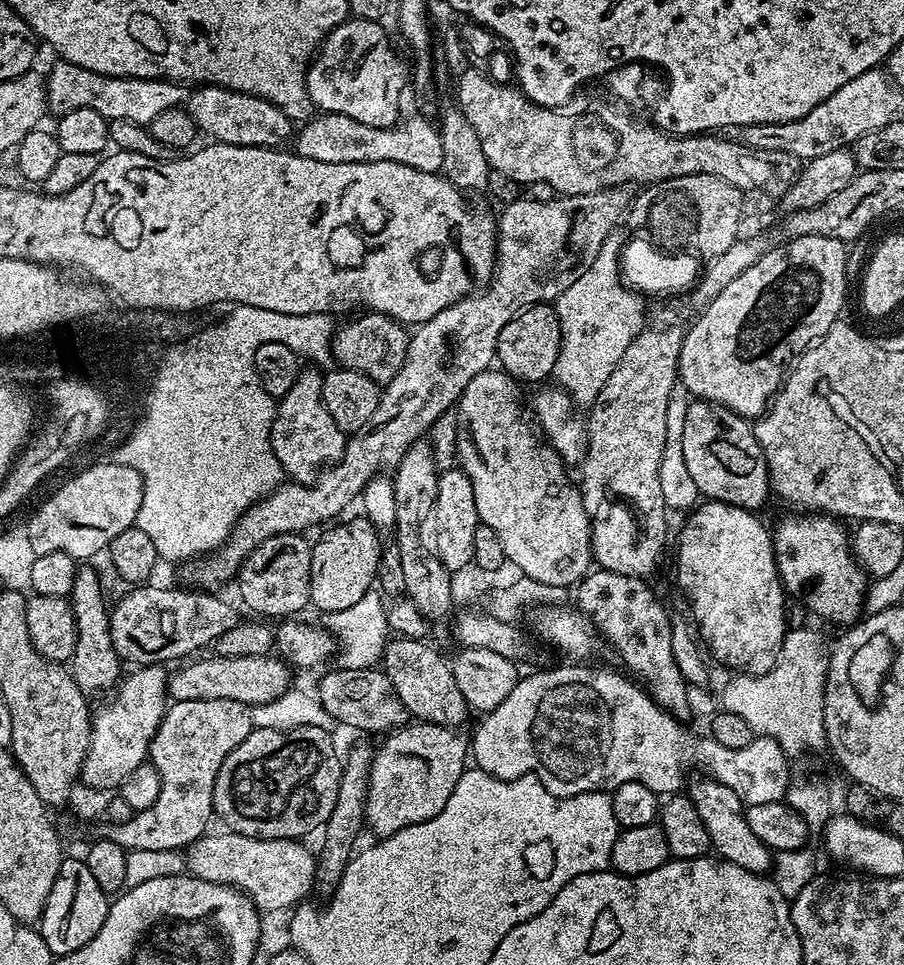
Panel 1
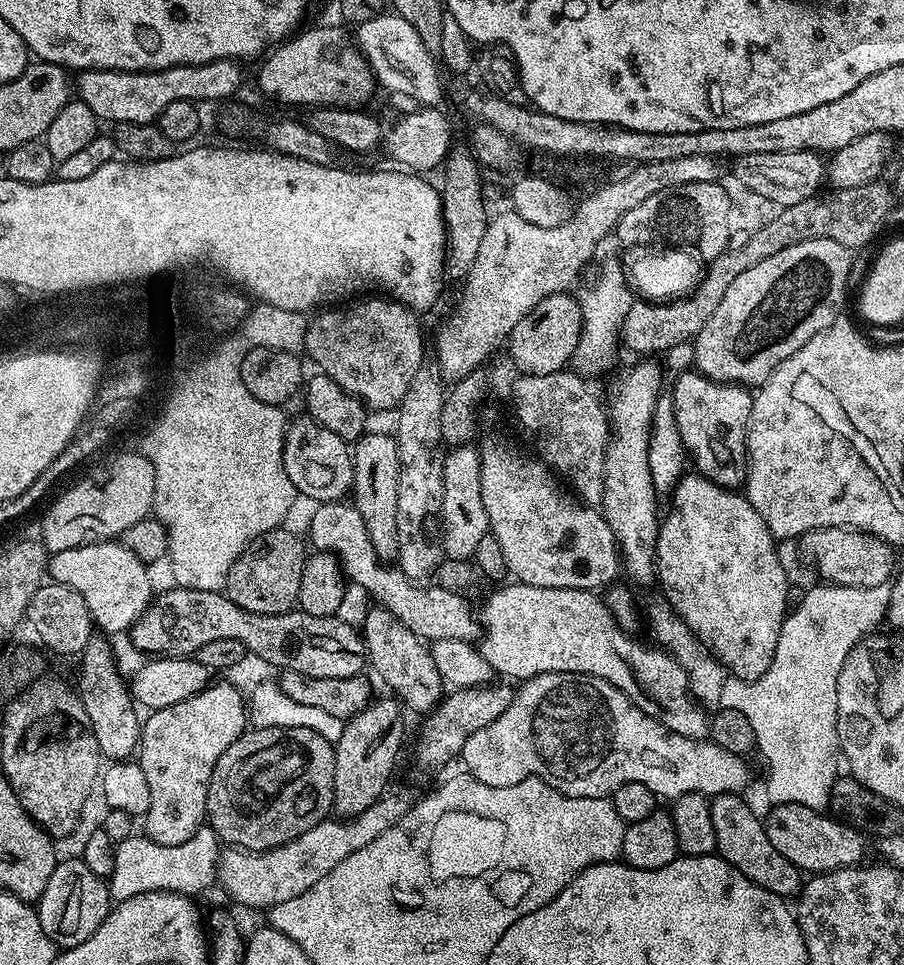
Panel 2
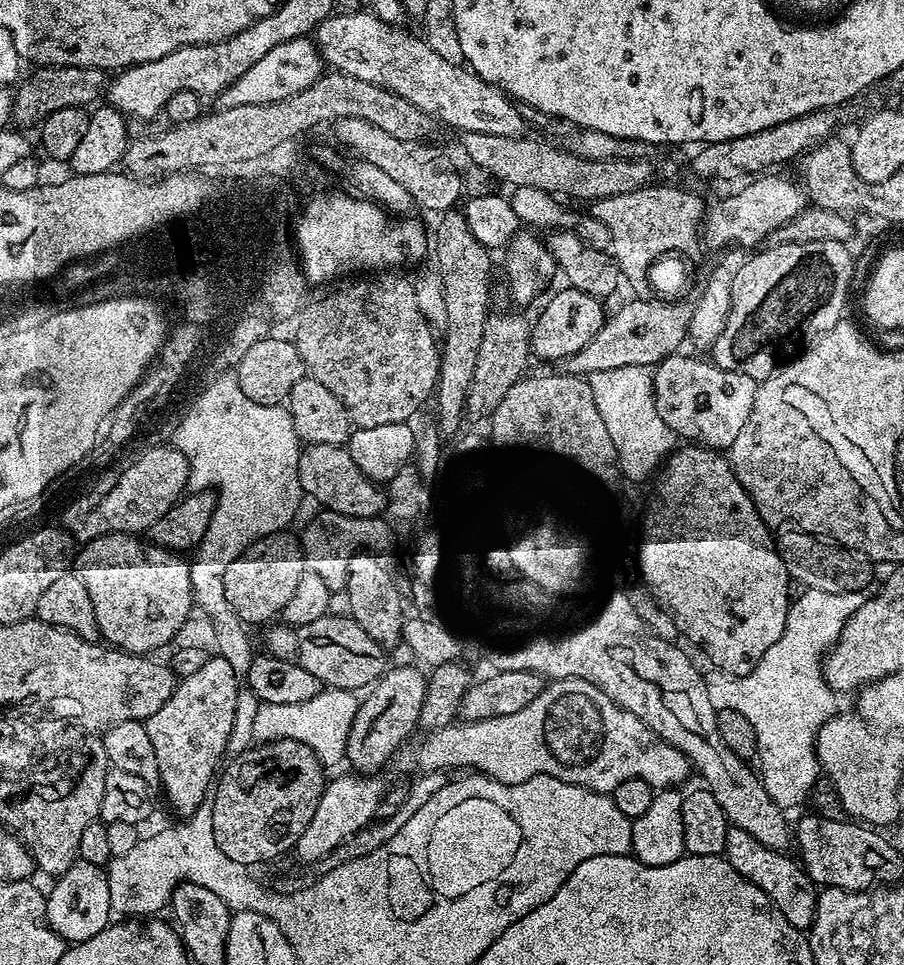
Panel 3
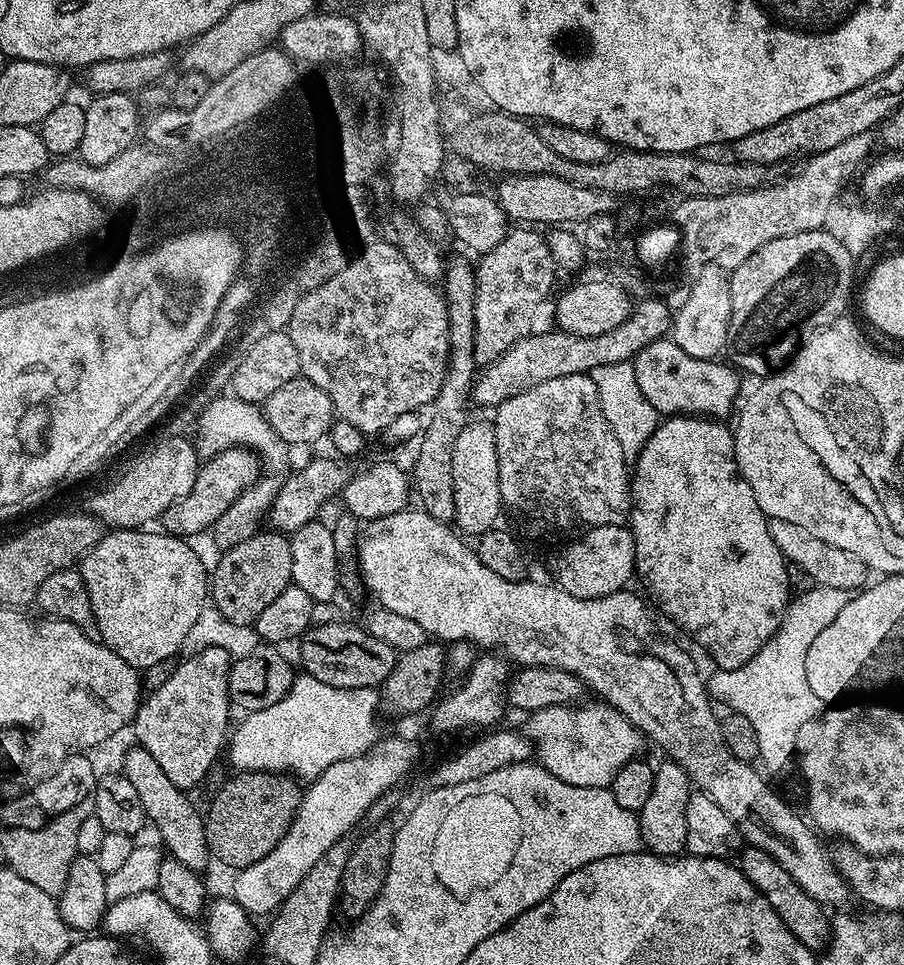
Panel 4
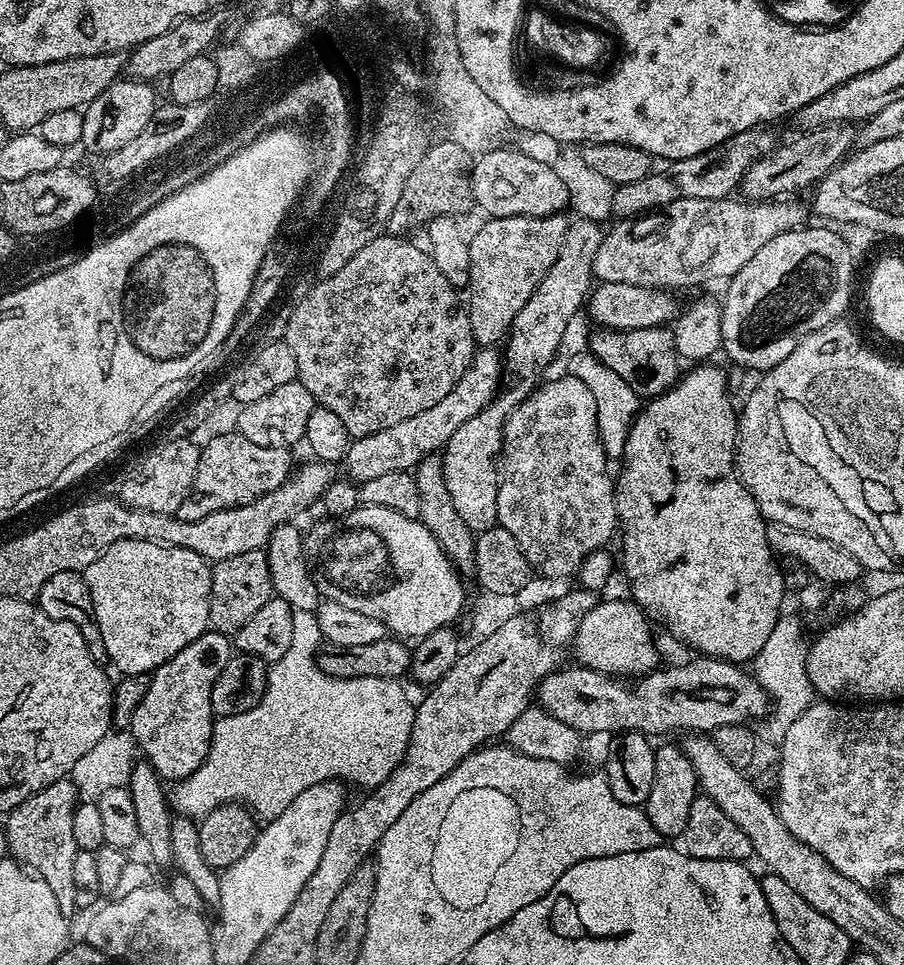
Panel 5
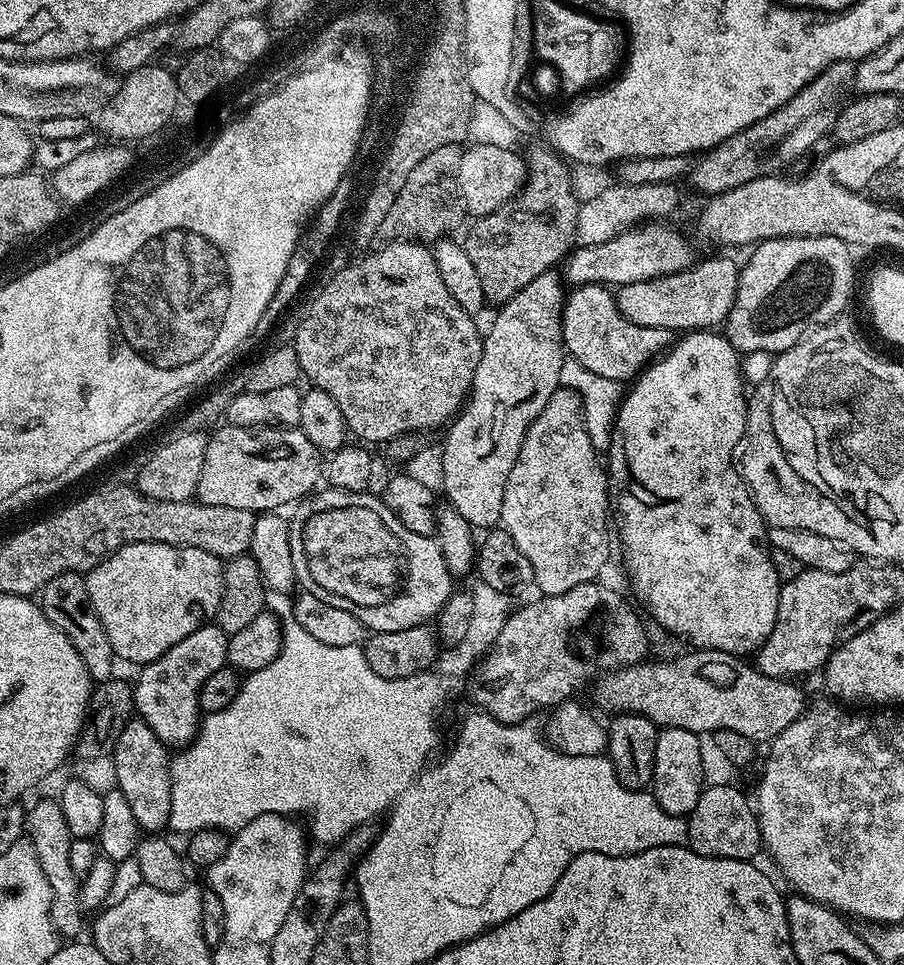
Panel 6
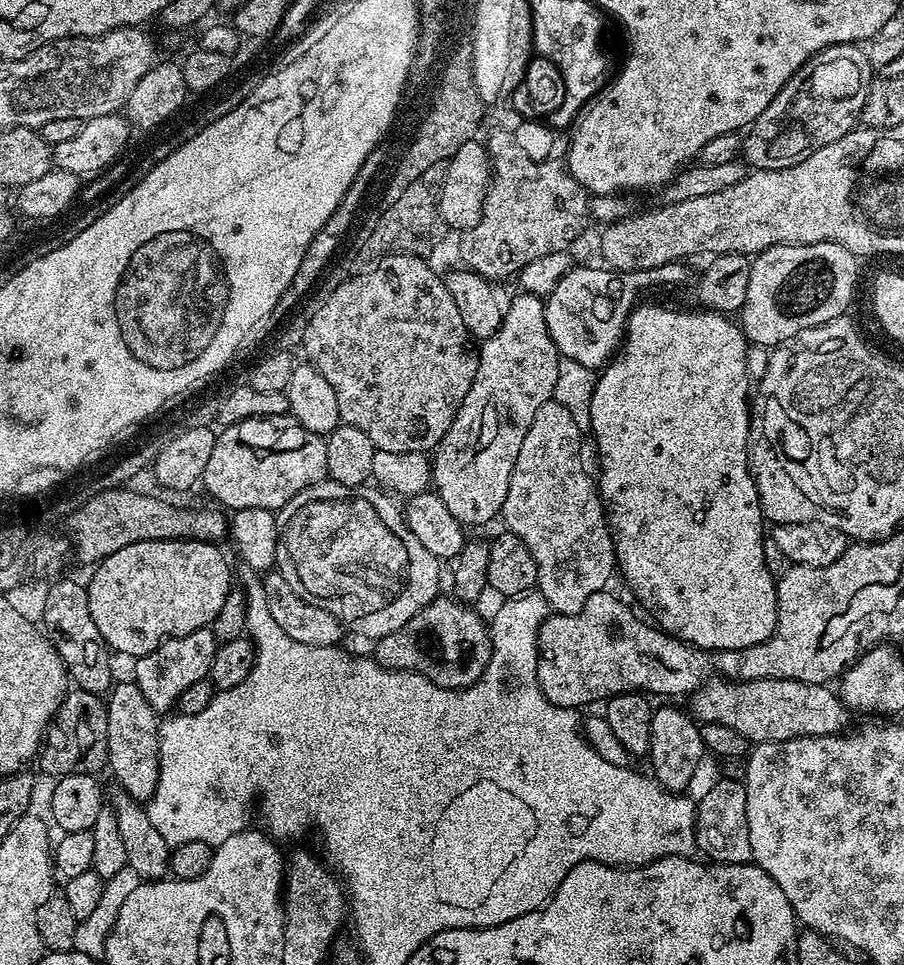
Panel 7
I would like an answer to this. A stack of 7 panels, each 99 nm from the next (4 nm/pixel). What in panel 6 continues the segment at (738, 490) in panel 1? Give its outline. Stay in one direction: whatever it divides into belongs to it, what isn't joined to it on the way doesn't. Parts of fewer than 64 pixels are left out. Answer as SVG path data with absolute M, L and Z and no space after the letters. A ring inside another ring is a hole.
M582 284L567 293L560 319L564 351L586 370L621 382L631 382L674 343L674 333L661 328L634 326L618 310L611 287Z

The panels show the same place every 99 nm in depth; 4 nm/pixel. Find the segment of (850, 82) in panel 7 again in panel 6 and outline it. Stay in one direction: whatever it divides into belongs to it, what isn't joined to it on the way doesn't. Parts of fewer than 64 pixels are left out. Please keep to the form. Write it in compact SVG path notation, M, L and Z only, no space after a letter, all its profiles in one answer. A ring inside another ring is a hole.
M839 60L834 62L825 72L818 74L818 78L814 78L805 88L798 90L798 94L794 98L790 98L790 102L778 106L778 110L766 114L766 118L746 126L746 130L726 138L721 144L716 145L715 148L707 149L697 159L690 175L690 181L701 192L701 197L717 196L723 192L734 190L746 182L754 182L754 178L762 178L763 176L779 173L781 170L784 170L780 168L794 163L799 156L806 155L823 136L827 137L831 133L832 127L836 125L836 119L840 117L840 109L846 100L844 87L847 84L849 87L850 81L855 77L855 74L856 64L853 61Z

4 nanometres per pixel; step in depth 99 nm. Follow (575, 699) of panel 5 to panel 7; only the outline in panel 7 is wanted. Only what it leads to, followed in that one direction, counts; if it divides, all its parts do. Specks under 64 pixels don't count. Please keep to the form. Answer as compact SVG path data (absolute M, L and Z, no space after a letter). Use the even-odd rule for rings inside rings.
M708 678L705 679L704 685L697 692L692 693L690 703L692 703L691 715L701 725L721 724L722 726L730 726L730 730L738 730L738 734L745 736L753 745L768 744L771 740L782 742L803 736L834 736L843 733L849 727L847 724L850 711L831 687L811 684L810 682L798 682L797 680Z

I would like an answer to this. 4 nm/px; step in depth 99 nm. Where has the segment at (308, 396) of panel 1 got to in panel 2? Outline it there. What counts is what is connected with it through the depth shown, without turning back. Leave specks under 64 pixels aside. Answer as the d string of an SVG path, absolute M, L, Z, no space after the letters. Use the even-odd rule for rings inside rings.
M311 418L296 420L287 425L284 433L284 453L282 462L290 482L296 487L297 493L301 497L309 496L313 502L323 501L343 501L346 494L349 495L352 487L352 453L350 451L349 441L344 440L338 434L326 430L321 424L317 424Z

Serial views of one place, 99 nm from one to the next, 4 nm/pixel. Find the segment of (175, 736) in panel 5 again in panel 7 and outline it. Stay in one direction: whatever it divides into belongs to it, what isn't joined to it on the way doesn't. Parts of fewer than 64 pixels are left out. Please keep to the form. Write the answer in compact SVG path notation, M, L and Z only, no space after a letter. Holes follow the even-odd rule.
M211 627L194 630L184 637L170 637L161 641L157 649L145 656L135 657L136 675L134 681L138 690L157 714L168 714L175 709L178 698L194 682L202 682L208 679L210 662L214 662L214 654L218 647L215 634Z

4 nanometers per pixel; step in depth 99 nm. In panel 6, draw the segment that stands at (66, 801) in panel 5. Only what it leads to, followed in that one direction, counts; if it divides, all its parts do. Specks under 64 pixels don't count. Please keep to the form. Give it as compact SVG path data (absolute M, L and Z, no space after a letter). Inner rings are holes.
M55 799L40 800L32 809L30 807L27 809L26 839L34 846L38 866L42 870L42 874L46 874L46 882L50 882L52 901L48 917L57 936L61 938L79 937L76 935L79 934L80 927L84 924L85 916L80 902L82 880L70 866L70 846L74 838L70 834L70 830L66 830L66 818L62 818L62 810Z

